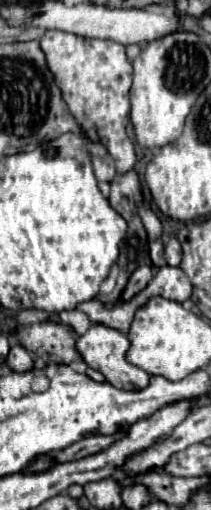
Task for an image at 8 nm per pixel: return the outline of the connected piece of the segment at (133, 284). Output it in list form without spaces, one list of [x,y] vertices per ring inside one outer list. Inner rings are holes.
[[[152,264],[140,266],[140,268],[130,276],[130,280],[128,280],[128,284],[126,284],[126,290],[124,290],[124,294],[122,294],[122,300],[130,300],[134,294],[138,294],[140,290],[144,290],[152,276],[154,276],[154,266],[152,266]]]

